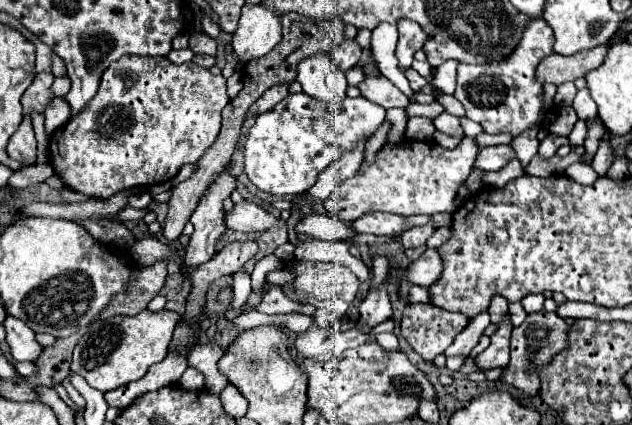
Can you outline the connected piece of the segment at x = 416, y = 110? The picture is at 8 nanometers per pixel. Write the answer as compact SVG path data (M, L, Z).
M433 100L431 104L409 104L407 106L407 114L409 114L409 118L411 116L425 116L425 118L435 118L435 116L439 116L441 112L443 112L445 108L437 102L437 100Z

